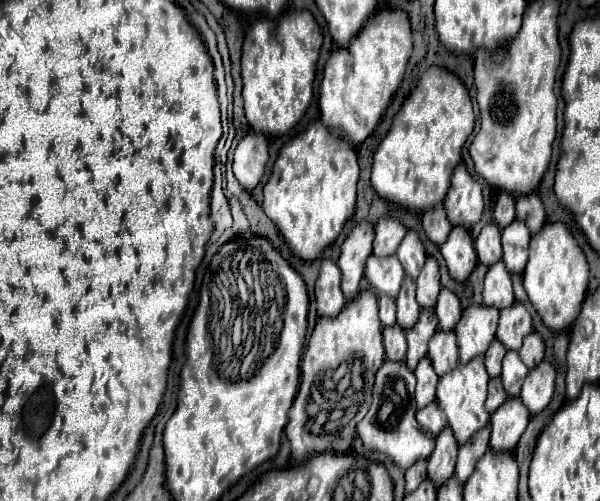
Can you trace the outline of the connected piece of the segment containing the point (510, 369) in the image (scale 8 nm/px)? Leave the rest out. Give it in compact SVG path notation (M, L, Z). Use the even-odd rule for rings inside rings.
M508 352L504 356L504 364L502 364L502 384L504 384L504 390L510 394L510 396L518 396L520 388L522 388L522 382L528 374L528 368L522 364L522 360L518 358L518 352Z

